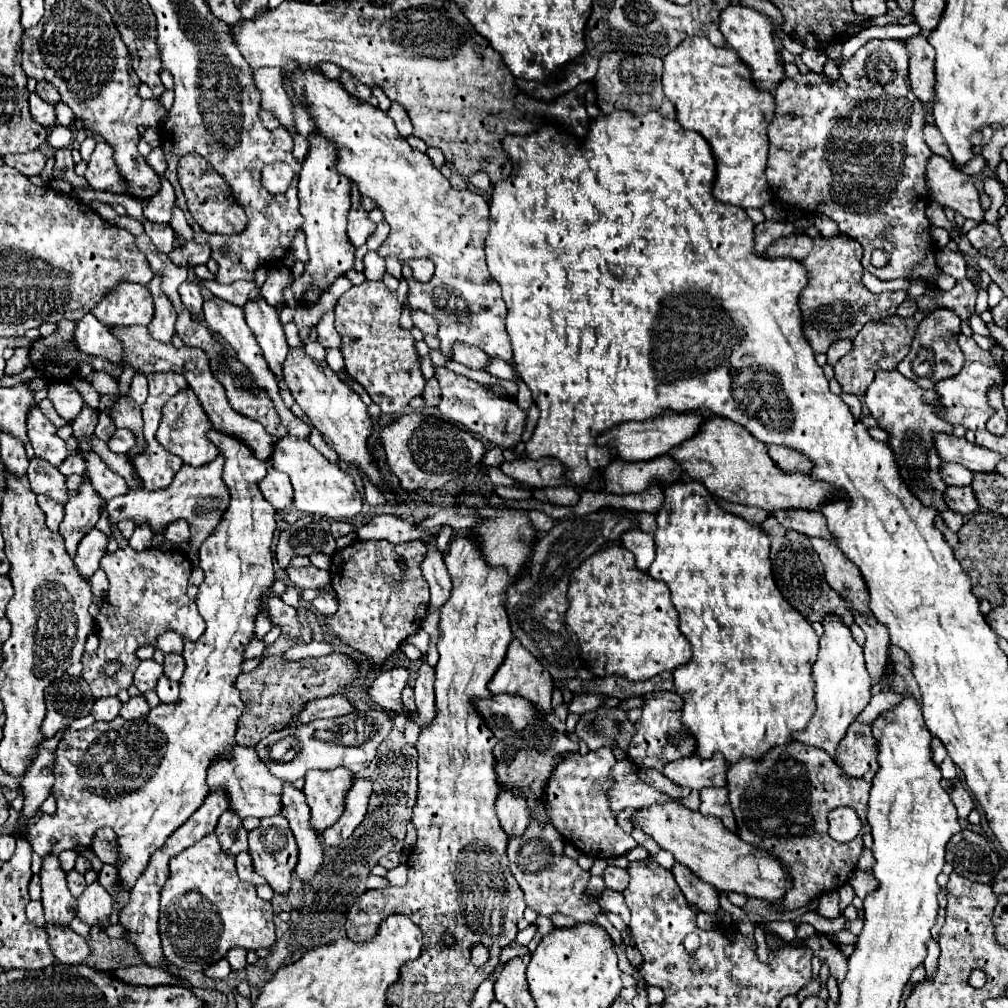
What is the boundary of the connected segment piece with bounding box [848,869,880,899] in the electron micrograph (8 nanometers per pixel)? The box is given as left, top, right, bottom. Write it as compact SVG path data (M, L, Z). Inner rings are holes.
M856 869L854 871L854 877L850 877L850 881L848 881L852 887L854 887L854 891L856 891L856 895L860 897L860 899L864 899L868 893L872 893L872 891L876 891L878 889L878 879L874 877L874 875L870 875L870 873L864 873L864 871L860 871L860 869Z

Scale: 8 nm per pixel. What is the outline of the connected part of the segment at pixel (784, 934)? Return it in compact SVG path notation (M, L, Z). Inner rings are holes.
M799 919L795 921L768 921L764 924L762 924L762 929L764 929L765 932L769 931L769 928L772 932L777 933L779 936L781 936L785 941L791 942L795 940L796 937L796 930L795 926L799 923Z

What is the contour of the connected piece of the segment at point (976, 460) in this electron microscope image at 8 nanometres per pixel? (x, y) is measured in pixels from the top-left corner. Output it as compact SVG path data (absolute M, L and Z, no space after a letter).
M936 433L934 437L938 457L942 461L952 461L968 467L970 471L994 471L996 463L1002 459L1000 453L990 451L986 447L978 447L964 437L948 435L948 433Z

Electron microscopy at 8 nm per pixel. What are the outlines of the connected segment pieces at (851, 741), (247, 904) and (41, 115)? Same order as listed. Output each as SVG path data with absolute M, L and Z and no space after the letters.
M852 723L838 745L834 761L844 771L846 777L862 777L864 773L878 769L874 753L876 749L872 739L872 727Z
M214 833L170 859L170 875L160 893L160 937L166 959L188 971L206 971L210 965L224 959L232 947L256 951L260 947L272 947L276 941L272 905L256 895L254 885L246 885L238 879L234 857L222 853Z
M36 93L30 95L30 113L34 117L36 123L40 123L46 129L52 129L56 125L56 113L54 107L48 105L46 101L42 101Z

